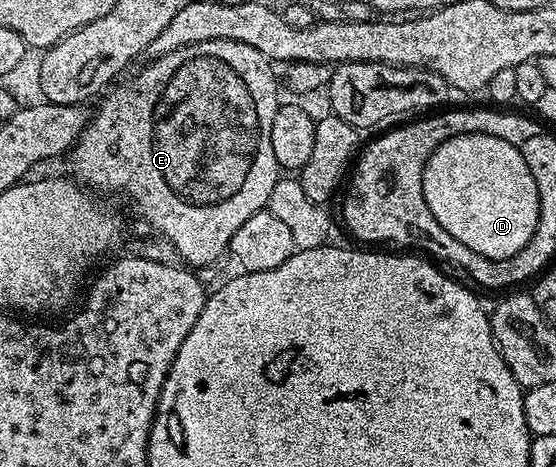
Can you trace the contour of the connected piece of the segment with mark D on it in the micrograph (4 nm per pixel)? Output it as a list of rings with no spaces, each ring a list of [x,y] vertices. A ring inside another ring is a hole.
[[[454,133],[449,139],[442,140],[433,149],[432,156],[429,157],[424,166],[422,193],[426,197],[428,213],[434,217],[434,221],[438,221],[438,225],[442,225],[442,229],[446,229],[446,233],[450,233],[450,237],[454,237],[454,241],[462,241],[462,245],[466,245],[466,249],[470,249],[487,259],[514,257],[528,244],[530,237],[536,235],[536,226],[540,220],[540,198],[538,197],[538,185],[534,181],[534,173],[530,173],[530,165],[526,165],[519,147],[515,147],[510,141],[502,141],[500,137],[490,137],[487,133],[480,133],[480,135]]]

